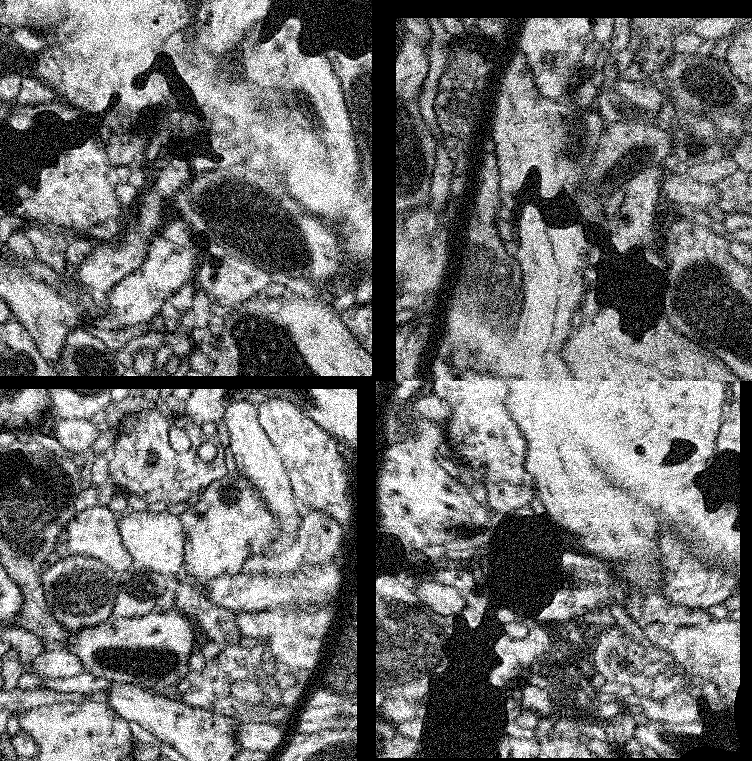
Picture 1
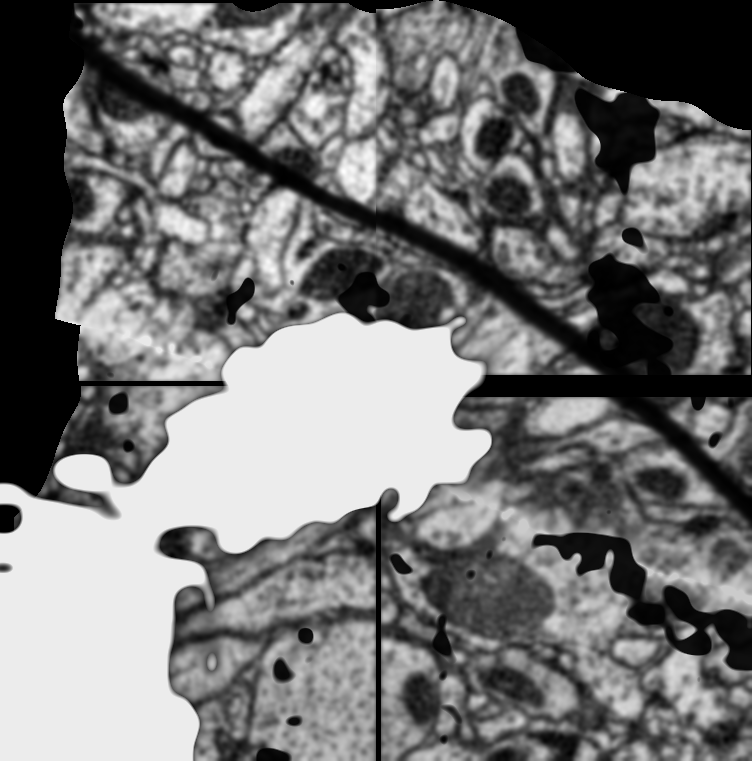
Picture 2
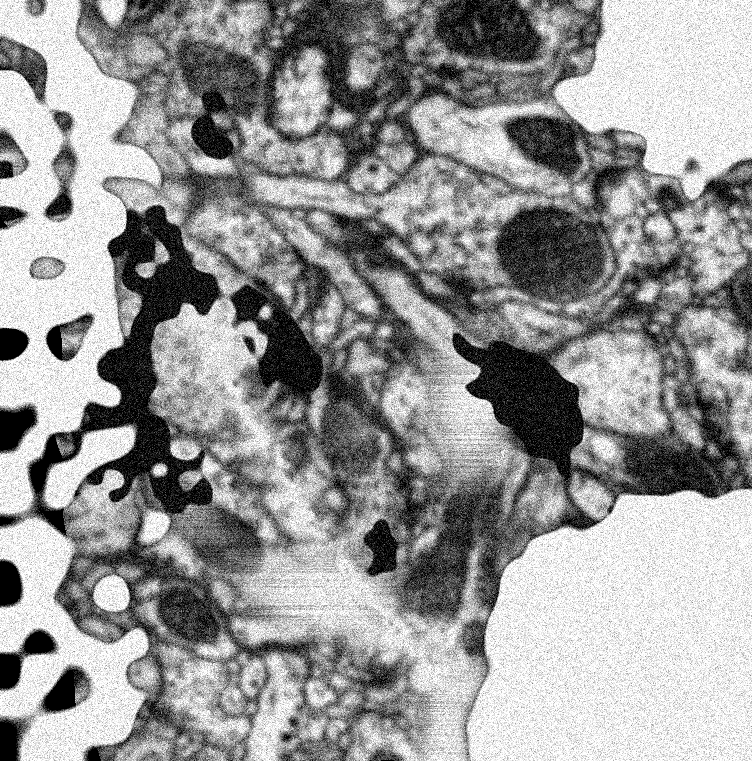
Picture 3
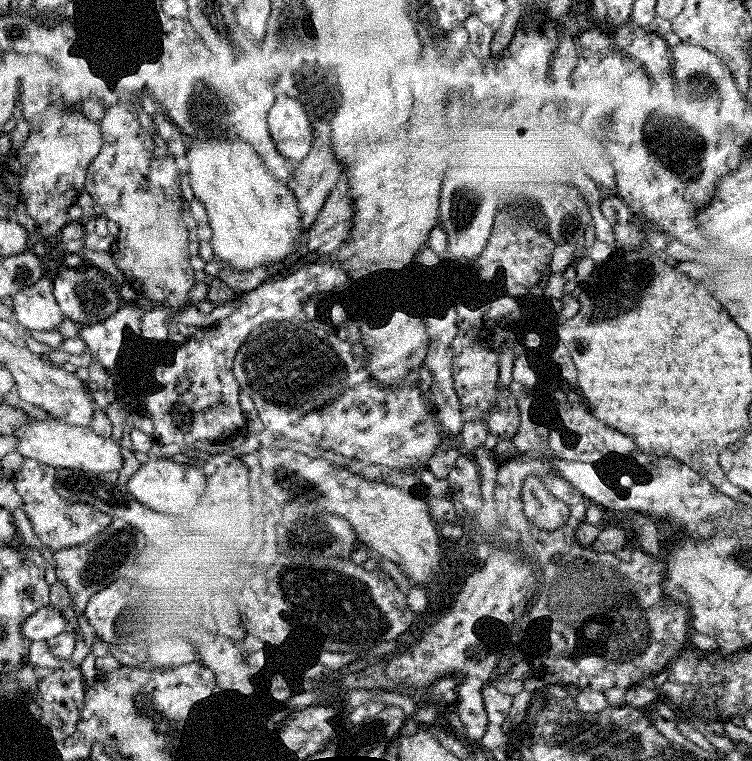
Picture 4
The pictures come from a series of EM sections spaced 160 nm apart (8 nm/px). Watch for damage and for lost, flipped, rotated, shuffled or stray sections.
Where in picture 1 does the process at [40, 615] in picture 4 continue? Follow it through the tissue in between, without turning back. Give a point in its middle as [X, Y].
[54, 665]

